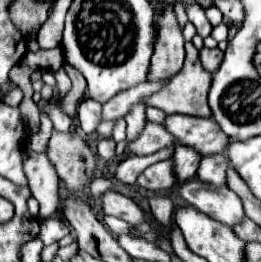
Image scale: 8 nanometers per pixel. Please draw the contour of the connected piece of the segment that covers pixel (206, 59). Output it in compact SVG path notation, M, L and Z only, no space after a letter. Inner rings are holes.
M206 47L200 49L202 67L204 67L206 71L210 71L210 73L214 73L214 71L218 69L218 65L222 63L222 57L224 57L224 53L222 53L218 47L216 47L216 49L206 49Z

